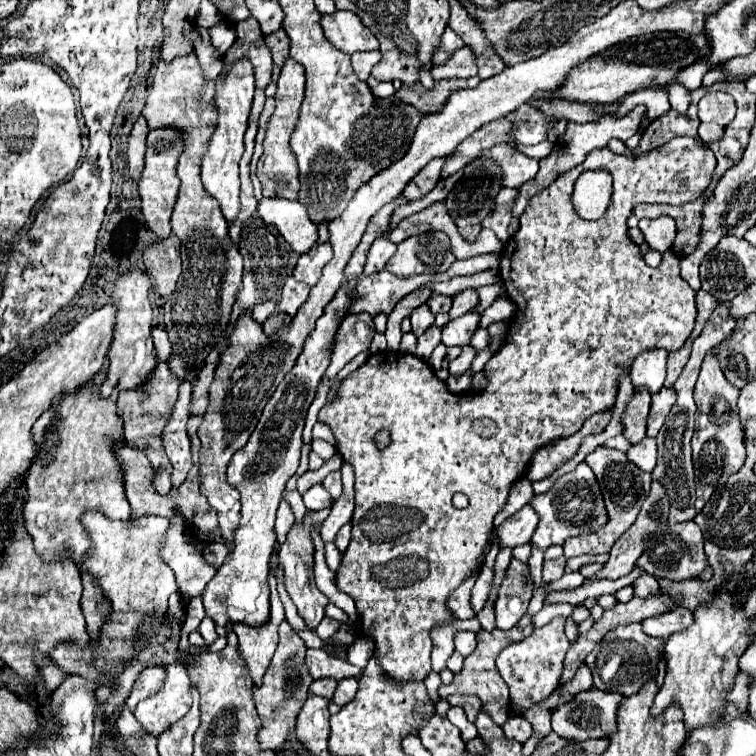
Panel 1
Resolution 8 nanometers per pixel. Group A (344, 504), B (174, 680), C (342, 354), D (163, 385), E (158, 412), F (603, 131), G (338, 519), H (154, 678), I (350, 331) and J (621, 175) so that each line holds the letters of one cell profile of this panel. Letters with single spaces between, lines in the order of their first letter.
A G
B
C I
D E
F
H
J

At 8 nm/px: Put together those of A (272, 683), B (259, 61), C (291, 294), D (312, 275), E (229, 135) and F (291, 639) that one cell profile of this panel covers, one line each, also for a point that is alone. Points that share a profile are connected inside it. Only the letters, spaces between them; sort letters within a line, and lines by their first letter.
A F
B
C
D
E

